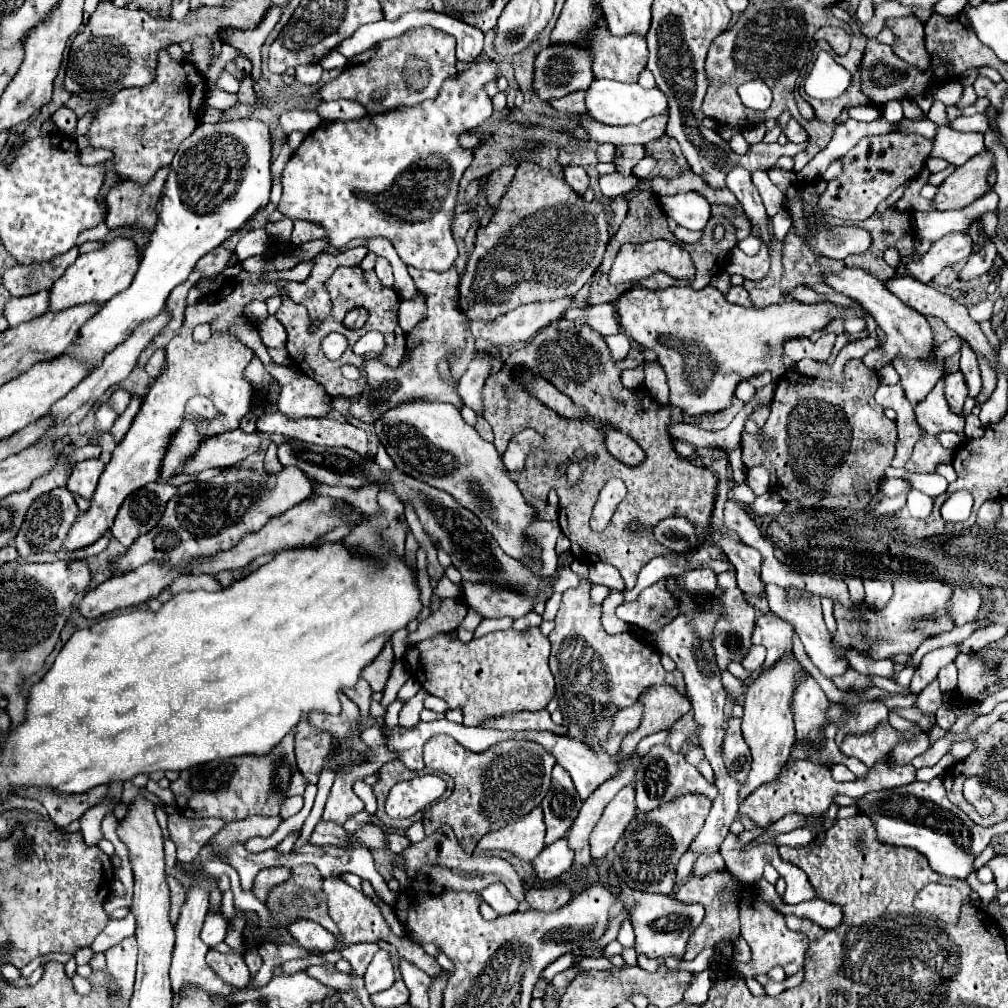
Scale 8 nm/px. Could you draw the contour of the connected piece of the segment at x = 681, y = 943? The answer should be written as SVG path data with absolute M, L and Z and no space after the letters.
M630 887L622 889L620 899L626 901L626 895L632 895L634 901L636 901L636 905L632 907L632 913L630 913L630 921L634 925L634 933L636 933L634 949L638 953L644 953L644 955L652 957L652 959L676 959L676 961L682 961L688 937L692 935L692 931L700 925L700 921L704 917L704 907L698 905L698 903L694 903L694 905L680 903L670 895L630 891Z

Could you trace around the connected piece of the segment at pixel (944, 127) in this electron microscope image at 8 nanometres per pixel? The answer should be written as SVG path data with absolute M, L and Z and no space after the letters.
M934 101L932 109L928 111L928 119L932 119L938 125L938 137L934 141L930 157L940 157L960 167L970 157L974 157L984 149L982 133L974 133L974 131L962 133L962 131L950 129L946 106L940 101Z

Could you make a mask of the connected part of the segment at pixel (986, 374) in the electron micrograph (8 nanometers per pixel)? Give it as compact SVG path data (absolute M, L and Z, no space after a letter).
M978 355L978 365L982 371L982 381L984 381L984 397L980 397L980 403L984 403L990 397L990 393L996 389L996 373L982 355Z

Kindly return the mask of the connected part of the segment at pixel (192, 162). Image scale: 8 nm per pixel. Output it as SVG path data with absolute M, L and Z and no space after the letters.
M250 117L214 125L200 123L174 155L160 199L158 223L132 285L102 305L100 313L80 329L80 337L66 353L88 357L88 361L96 361L96 357L104 359L140 321L160 313L170 291L188 279L198 259L240 231L256 213L264 211L272 191L270 165L272 137L266 123Z

